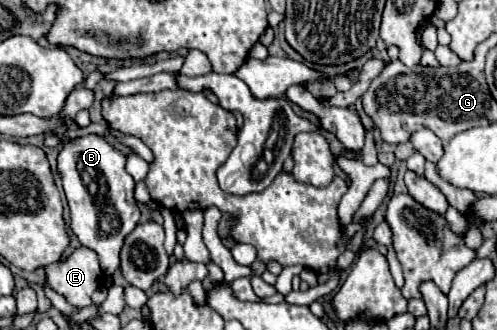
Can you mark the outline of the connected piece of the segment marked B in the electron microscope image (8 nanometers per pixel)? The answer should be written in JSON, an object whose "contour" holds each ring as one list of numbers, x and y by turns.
{"contour":[[83,135,67,141,57,157,57,171,61,175,71,215,69,227,81,245,97,253,99,265,105,275,113,275,119,269,119,253,123,241,137,227,141,217,141,211,133,197,135,181,125,171,125,163,127,155,117,151,99,135]]}

